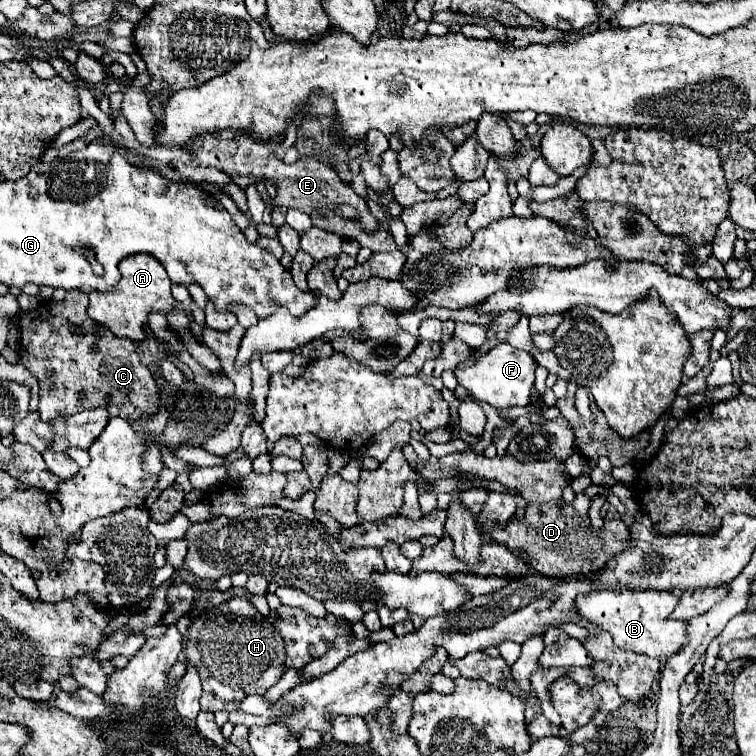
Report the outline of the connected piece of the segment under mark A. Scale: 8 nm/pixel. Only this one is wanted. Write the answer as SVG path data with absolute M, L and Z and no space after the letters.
M131 254L121 260L119 270L121 270L121 280L113 290L89 292L87 314L91 320L109 328L117 336L129 338L133 342L143 342L145 340L143 318L147 318L149 310L159 310L167 314L175 302L171 296L171 280L167 276L167 270L151 254Z

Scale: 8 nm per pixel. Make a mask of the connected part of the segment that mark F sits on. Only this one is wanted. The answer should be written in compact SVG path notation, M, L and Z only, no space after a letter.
M497 344L489 352L481 354L473 366L455 370L457 382L473 396L475 400L487 402L493 408L511 408L529 404L529 394L535 384L535 360L529 352L513 348L511 344Z

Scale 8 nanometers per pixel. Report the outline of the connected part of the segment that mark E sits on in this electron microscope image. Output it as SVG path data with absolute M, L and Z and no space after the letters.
M221 130L221 134L205 134L197 146L189 146L187 150L193 158L195 164L201 166L215 166L223 174L227 174L239 188L253 186L257 182L271 182L275 186L275 196L271 198L269 206L283 206L283 208L297 208L301 212L311 212L311 210L325 210L325 212L335 212L337 204L349 204L359 210L357 222L367 232L373 232L379 228L377 220L369 214L367 204L363 198L359 198L347 184L343 184L331 166L325 166L323 162L313 160L297 160L295 164L285 164L283 160L277 158L273 144L269 142L253 142L249 134L233 134L231 130Z

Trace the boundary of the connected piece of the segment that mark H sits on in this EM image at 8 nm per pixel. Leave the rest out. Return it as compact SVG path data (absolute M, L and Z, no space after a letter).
M233 598L217 608L203 608L193 618L185 642L185 662L189 666L197 666L197 672L201 674L201 709L231 712L239 707L245 696L265 694L281 680L281 674L285 672L285 648L275 626L259 612L255 614L255 608L247 598Z

